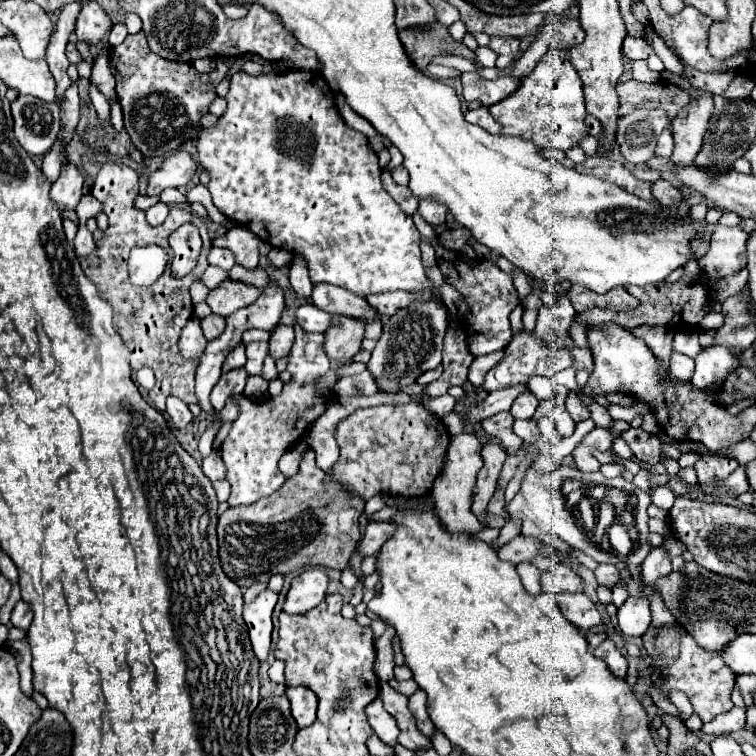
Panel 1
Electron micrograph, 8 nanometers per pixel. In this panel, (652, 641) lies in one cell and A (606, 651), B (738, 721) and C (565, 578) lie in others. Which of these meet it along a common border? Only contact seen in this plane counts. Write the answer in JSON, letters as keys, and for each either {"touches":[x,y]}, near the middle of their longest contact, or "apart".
{"A":"apart","B":{"touches":[718,715]},"C":"apart"}

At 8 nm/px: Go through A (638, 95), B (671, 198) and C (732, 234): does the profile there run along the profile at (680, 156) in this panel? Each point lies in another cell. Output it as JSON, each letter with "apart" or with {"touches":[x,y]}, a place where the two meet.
{"A":{"touches":[681,109]},"B":"apart","C":"apart"}

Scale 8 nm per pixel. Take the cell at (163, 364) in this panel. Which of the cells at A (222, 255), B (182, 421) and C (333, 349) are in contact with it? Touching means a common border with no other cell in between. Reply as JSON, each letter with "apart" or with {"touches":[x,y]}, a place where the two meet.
{"A":{"touches":[207,254]},"B":{"touches":[175,397]},"C":"apart"}

